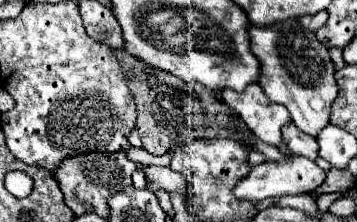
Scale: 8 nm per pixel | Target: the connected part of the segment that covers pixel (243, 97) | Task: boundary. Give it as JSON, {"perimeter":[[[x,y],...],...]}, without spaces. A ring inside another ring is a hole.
{"perimeter":[[[251,83],[245,87],[245,91],[235,91],[225,87],[223,89],[223,101],[237,111],[237,115],[247,123],[249,131],[259,137],[261,141],[269,145],[279,145],[281,139],[281,127],[291,121],[287,115],[287,109],[279,103],[273,103],[267,99],[263,89],[257,83]]]}

